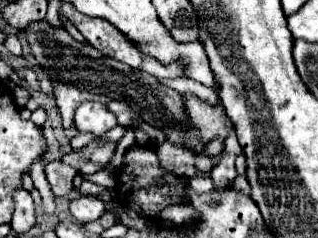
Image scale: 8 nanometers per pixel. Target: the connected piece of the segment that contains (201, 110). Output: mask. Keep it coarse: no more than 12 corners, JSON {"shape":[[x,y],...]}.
{"shape":[[184,94],[192,126],[204,144],[226,140],[234,124],[222,104]]}

